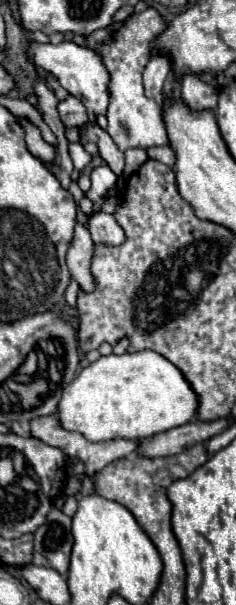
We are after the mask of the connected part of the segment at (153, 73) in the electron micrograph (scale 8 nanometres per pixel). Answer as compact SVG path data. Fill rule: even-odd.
M154 54L152 60L148 62L146 70L144 70L144 88L146 88L146 96L154 100L160 100L162 96L162 86L164 80L168 76L168 72L172 70L172 60L168 54Z

